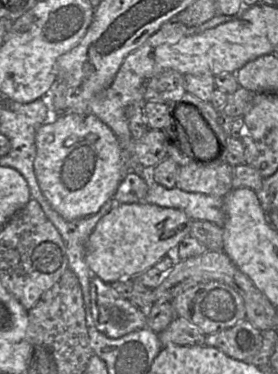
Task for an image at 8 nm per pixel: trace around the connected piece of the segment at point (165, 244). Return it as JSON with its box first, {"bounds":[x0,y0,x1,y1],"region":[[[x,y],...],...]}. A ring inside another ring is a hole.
{"bounds":[85,202,192,284],"region":[[[145,202],[115,204],[108,214],[103,216],[89,235],[85,245],[85,262],[93,276],[111,284],[121,279],[131,279],[154,266],[163,257],[172,255],[179,243],[189,236],[192,220],[182,210],[159,207]]]}

